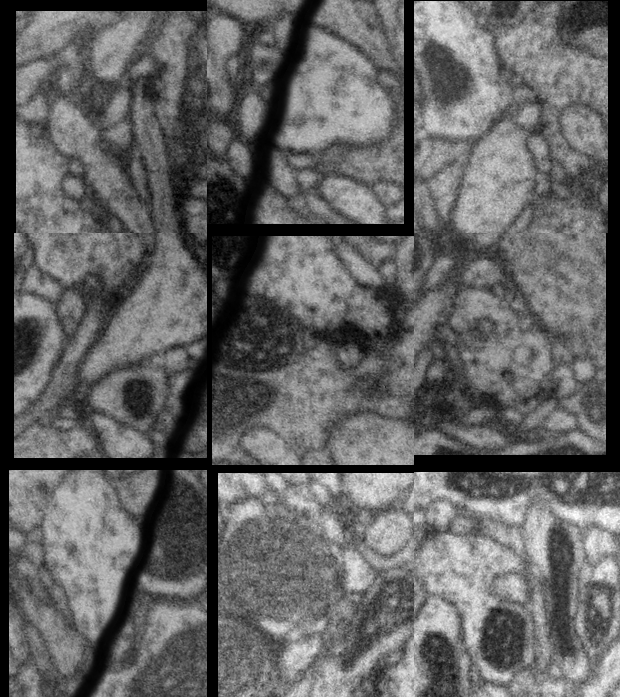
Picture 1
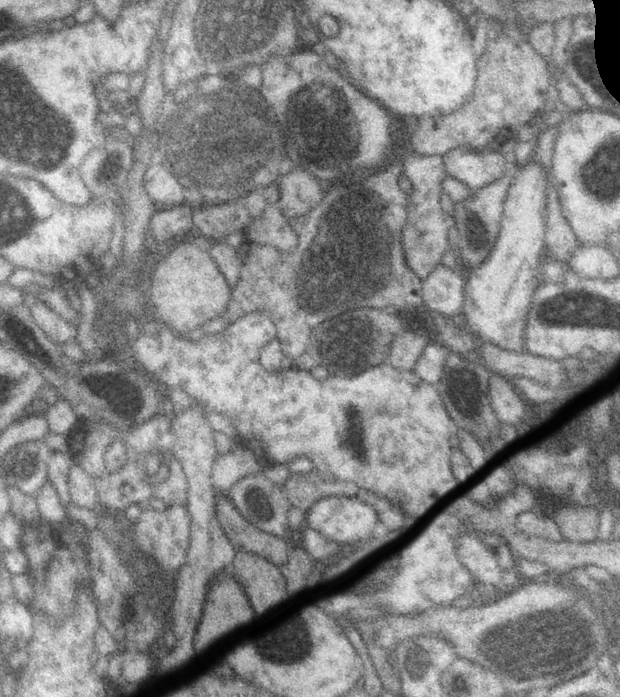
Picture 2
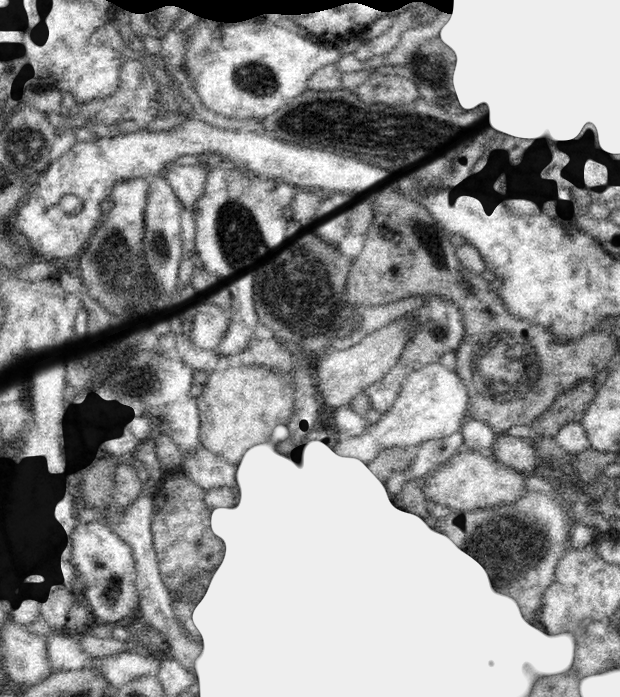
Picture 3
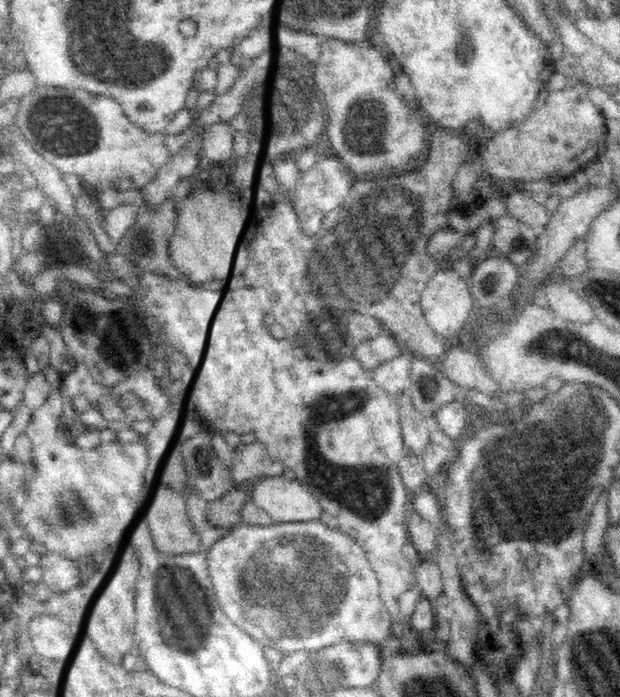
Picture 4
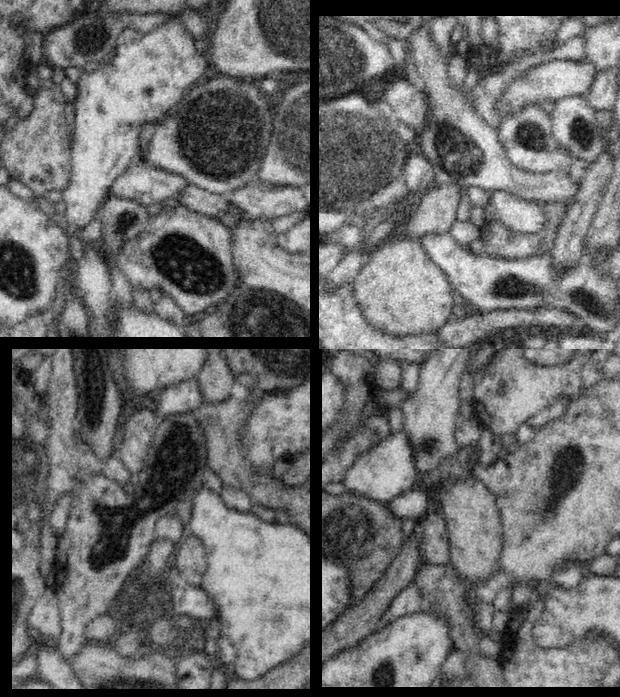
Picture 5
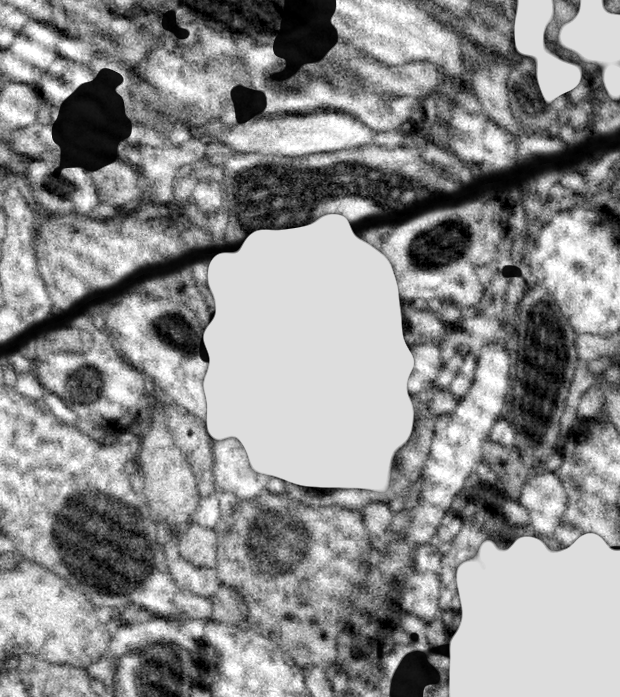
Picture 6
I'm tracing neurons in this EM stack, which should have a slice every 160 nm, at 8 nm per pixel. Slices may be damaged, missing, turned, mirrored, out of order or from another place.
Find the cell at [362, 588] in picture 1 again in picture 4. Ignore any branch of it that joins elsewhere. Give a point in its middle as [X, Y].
[217, 139]

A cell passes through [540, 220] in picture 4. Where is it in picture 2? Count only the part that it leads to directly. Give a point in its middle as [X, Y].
[475, 169]

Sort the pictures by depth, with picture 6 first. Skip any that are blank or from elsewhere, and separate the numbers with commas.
6, 3, 5, 1, 2, 4

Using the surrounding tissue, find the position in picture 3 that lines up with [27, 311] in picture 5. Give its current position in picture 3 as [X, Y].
[288, 78]

